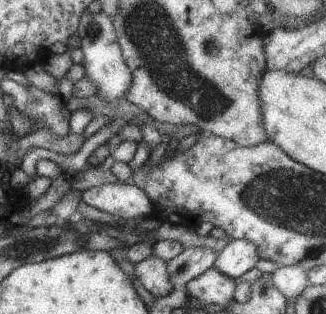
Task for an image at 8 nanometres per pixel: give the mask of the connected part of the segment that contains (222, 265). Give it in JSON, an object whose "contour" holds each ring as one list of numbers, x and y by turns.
{"contour":[[232,238,232,241,218,252,214,267,225,276,237,280,245,272,255,267,260,258,257,247,248,240]]}

